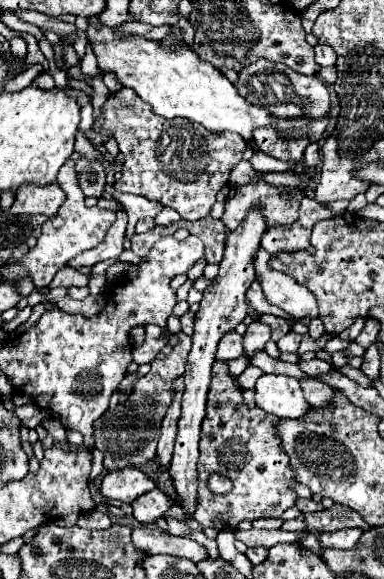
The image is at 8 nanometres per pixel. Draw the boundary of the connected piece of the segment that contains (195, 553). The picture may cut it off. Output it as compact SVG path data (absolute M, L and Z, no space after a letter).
M138 527L132 529L132 543L144 553L166 553L174 557L184 557L194 563L206 559L206 549L192 539L174 537L156 527Z

